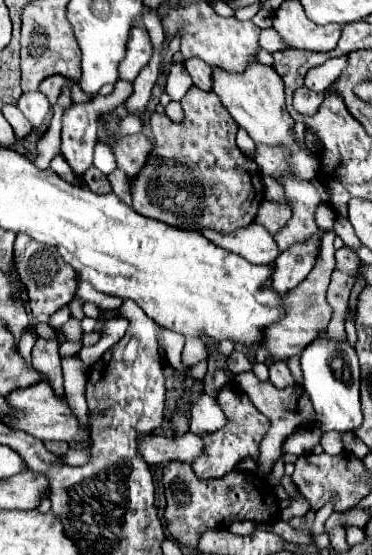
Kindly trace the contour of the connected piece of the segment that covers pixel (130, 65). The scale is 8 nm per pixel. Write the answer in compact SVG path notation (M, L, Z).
M132 28L130 46L126 46L126 58L122 60L122 66L118 68L120 78L128 80L128 82L134 82L138 72L152 58L152 52L154 52L154 48L152 48L148 32L144 28Z

